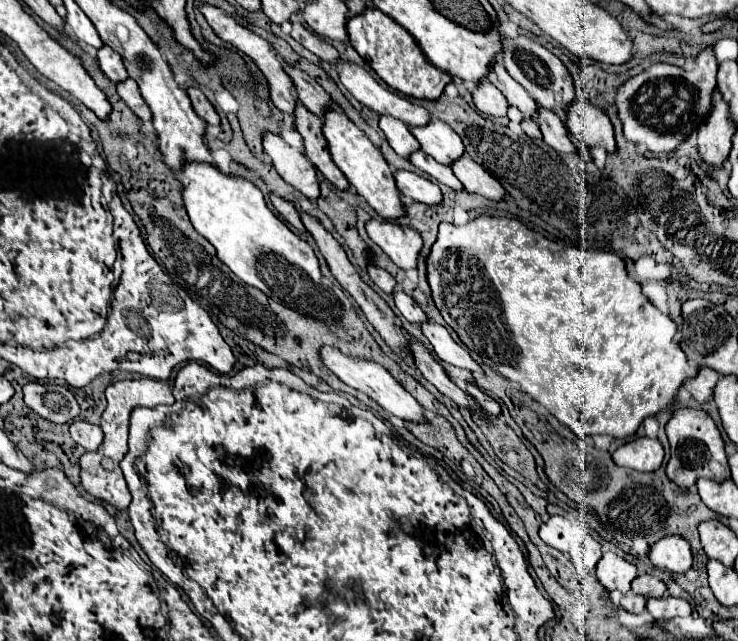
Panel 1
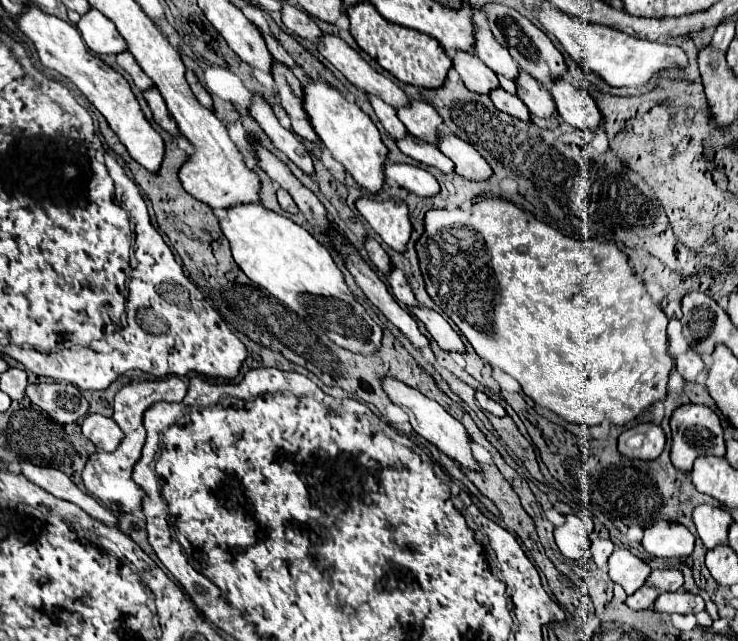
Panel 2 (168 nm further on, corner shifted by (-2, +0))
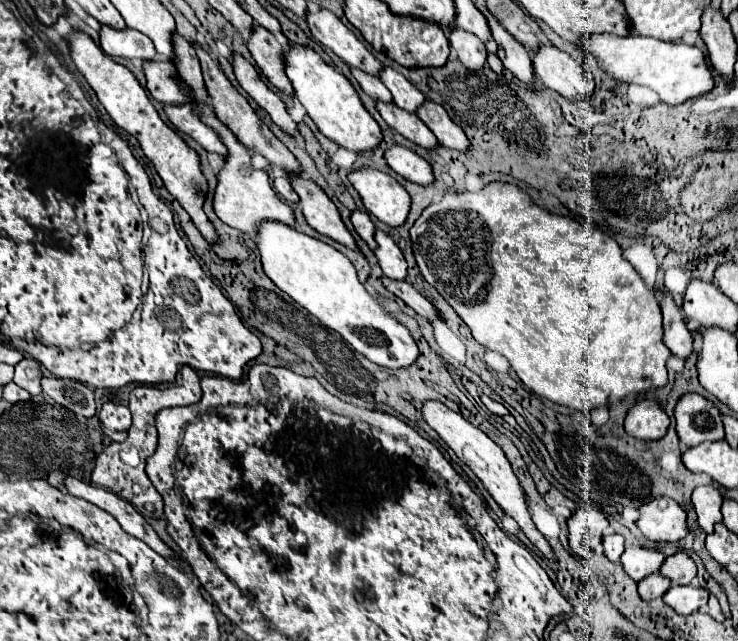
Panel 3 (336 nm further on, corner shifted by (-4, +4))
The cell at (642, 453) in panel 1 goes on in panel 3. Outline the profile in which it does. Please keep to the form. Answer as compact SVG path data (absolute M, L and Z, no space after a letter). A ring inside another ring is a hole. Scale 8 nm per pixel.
M651 400L635 404L625 418L625 432L639 440L661 440L667 434L669 418Z

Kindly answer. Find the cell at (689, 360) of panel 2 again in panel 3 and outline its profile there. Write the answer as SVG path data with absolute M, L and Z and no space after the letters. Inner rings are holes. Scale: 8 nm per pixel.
M663 296L661 310L663 310L663 342L665 342L665 346L681 360L687 360L693 354L693 336L687 330L679 308L673 304L673 300L669 296Z

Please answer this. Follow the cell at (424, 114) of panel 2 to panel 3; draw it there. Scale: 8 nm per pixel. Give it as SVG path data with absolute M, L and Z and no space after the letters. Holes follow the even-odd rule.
M383 68L381 72L381 82L389 88L389 92L393 94L393 100L399 108L407 110L407 112L417 112L419 106L423 106L427 102L427 98L423 96L421 90L417 90L407 78L403 78L399 72L395 72L393 68Z

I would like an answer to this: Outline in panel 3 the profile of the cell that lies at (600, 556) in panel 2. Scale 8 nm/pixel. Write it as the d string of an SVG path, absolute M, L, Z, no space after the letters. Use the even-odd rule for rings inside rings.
M607 530L605 534L603 534L603 550L605 550L605 556L613 562L613 564L617 564L619 562L619 556L623 554L623 536L619 536L619 534L615 534L613 530Z

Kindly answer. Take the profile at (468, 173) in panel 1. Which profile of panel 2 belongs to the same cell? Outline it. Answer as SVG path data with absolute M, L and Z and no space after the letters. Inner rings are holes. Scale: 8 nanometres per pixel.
M439 130L437 132L437 148L455 162L455 172L469 178L469 180L485 180L493 174L493 170L487 166L485 158L465 140L457 138L451 132Z

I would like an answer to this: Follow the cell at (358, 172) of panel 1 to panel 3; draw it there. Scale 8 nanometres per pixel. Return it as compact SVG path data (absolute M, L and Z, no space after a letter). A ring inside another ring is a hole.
M291 46L291 50L285 54L285 72L295 88L297 100L303 104L323 136L355 154L375 150L381 144L381 128L365 110L351 82L333 66L327 66L315 50L307 46Z

